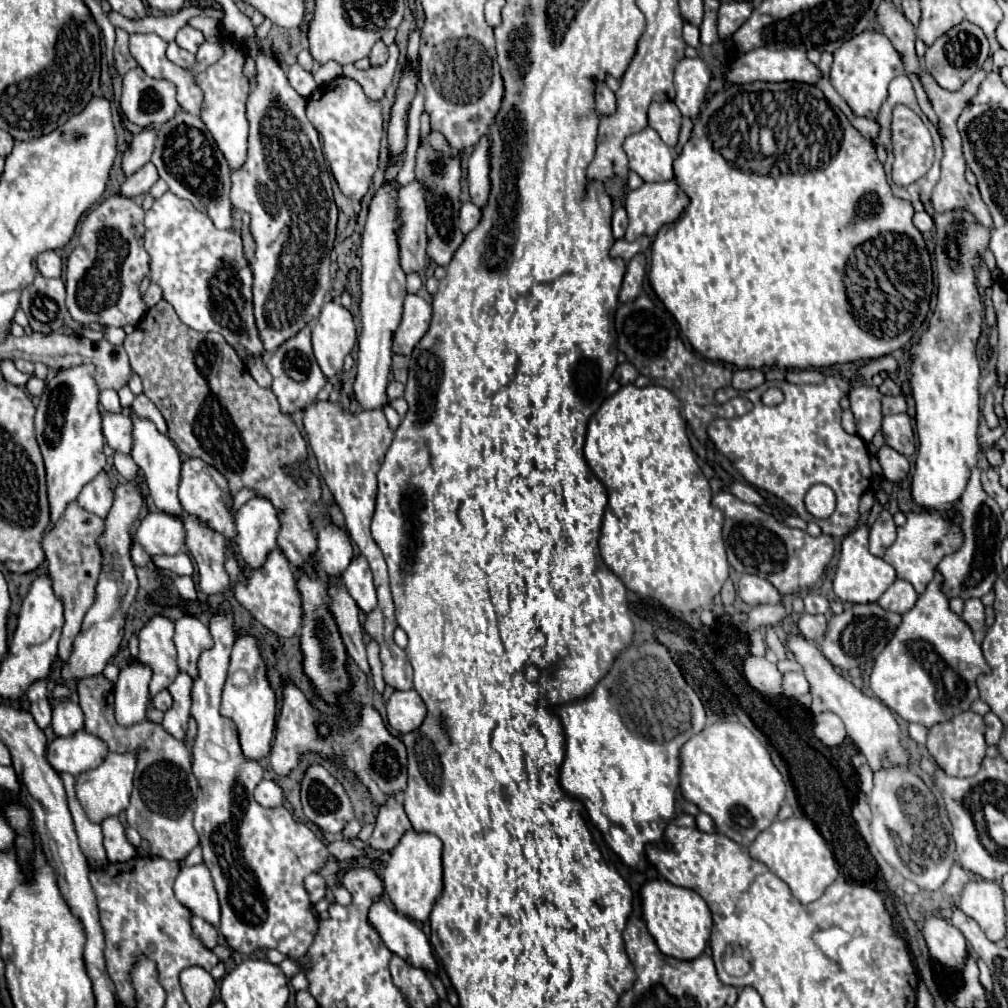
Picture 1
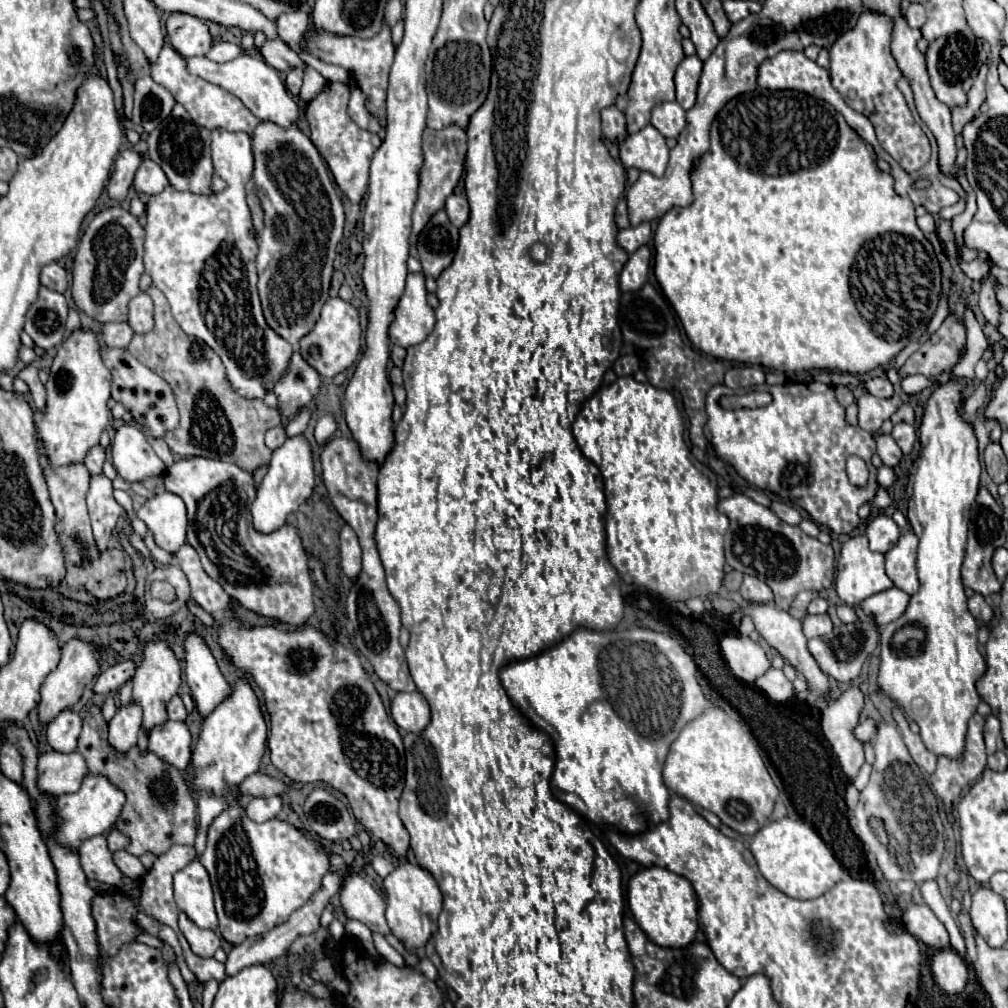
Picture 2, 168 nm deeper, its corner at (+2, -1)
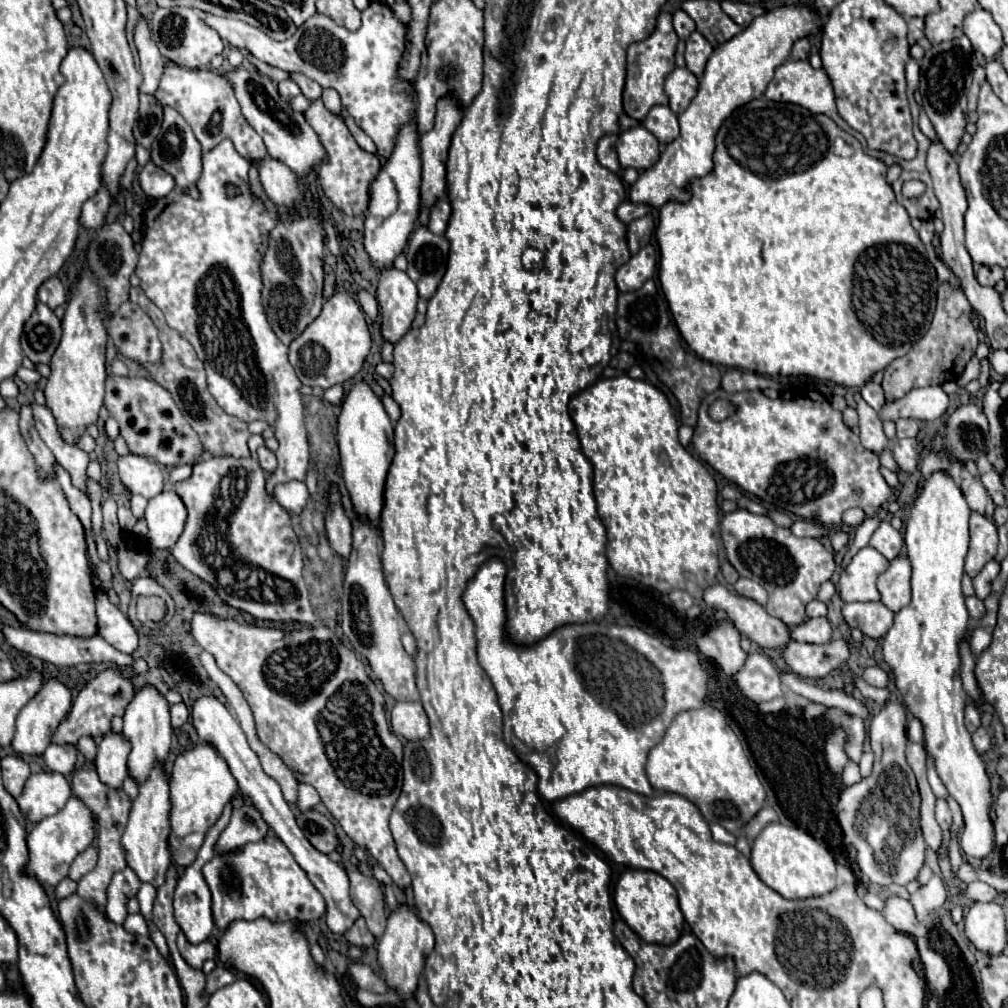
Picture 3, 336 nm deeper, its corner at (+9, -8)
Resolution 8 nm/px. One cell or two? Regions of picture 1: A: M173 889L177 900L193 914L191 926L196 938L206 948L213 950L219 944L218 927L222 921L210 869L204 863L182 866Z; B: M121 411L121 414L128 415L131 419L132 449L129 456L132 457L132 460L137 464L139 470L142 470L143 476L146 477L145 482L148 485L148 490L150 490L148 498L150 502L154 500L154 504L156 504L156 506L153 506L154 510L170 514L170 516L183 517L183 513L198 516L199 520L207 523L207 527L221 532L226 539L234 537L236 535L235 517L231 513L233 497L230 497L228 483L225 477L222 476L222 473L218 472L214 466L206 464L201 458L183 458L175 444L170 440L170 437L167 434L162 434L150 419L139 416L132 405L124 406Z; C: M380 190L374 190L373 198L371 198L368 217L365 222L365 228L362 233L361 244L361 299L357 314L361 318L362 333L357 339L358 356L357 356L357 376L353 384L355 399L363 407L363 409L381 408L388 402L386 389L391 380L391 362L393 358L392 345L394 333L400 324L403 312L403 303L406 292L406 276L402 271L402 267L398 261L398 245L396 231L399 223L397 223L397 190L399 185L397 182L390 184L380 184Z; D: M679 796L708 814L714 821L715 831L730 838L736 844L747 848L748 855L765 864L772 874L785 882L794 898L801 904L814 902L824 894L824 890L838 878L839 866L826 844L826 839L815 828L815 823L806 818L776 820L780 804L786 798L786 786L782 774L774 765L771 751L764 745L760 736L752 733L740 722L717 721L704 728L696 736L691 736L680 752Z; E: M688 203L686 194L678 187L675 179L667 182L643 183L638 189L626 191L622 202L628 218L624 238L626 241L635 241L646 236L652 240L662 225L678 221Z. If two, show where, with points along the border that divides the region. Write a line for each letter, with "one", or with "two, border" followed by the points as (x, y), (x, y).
A: two, border (193, 915), (202, 917), (217, 928)
B: two, border (183, 458), (181, 461), (177, 498), (184, 512)
C: one
D: two, border (775, 820), (759, 834), (746, 847)
E: one

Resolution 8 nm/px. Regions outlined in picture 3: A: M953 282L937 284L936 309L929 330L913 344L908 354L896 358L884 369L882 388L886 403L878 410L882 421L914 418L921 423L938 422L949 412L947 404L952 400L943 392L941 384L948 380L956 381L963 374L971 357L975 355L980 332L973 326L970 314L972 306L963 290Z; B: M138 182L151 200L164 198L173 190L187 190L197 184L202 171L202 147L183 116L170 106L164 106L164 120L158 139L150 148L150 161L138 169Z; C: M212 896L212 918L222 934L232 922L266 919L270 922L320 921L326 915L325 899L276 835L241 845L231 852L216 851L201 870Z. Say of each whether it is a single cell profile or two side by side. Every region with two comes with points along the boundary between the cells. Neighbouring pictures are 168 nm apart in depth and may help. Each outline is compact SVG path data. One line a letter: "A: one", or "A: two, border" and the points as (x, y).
A: two, border (940, 385), (913, 387), (904, 395), (886, 403)
B: two, border (150, 161), (172, 177), (176, 188)
C: one

